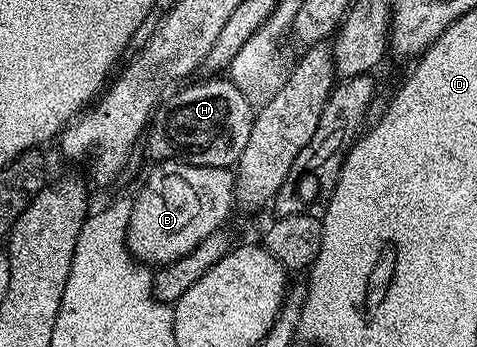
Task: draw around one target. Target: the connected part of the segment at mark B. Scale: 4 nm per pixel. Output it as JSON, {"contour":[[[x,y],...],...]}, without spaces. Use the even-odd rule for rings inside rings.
{"contour":[[[163,159],[150,171],[138,200],[133,200],[130,208],[130,228],[126,231],[126,245],[133,258],[147,265],[171,263],[196,249],[208,233],[219,230],[230,215],[230,207],[235,206],[234,177],[224,167],[201,167],[184,163],[180,159]]]}

